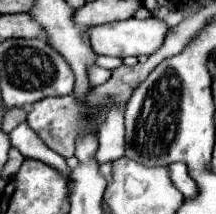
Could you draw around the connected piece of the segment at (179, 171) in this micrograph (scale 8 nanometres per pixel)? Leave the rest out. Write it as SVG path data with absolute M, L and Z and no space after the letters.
M173 162L173 164L169 166L169 170L171 170L171 180L173 180L173 184L183 192L183 196L185 196L185 198L195 198L195 196L197 196L197 184L195 184L195 180L189 176L187 166L185 166L183 162Z

